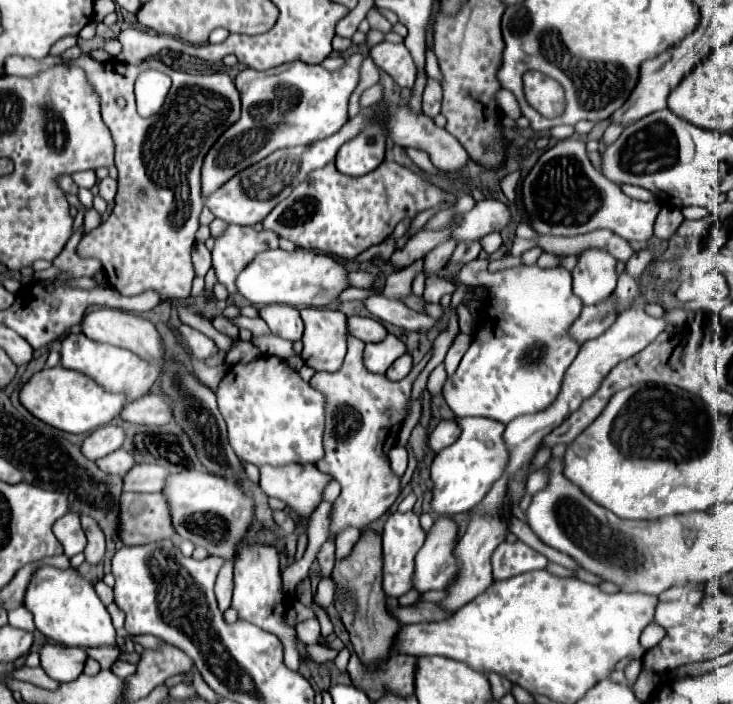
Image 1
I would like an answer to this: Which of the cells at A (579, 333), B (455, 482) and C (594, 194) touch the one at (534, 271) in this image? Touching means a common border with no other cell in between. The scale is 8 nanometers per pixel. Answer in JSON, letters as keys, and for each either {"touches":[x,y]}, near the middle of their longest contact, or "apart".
{"A":{"touches":[569,327]},"B":{"touches":[482,416]},"C":"apart"}

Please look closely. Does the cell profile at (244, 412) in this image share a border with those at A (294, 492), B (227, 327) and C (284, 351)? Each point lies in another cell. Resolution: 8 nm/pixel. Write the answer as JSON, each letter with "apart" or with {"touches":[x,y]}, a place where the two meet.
{"A":{"touches":[287,463]},"B":"apart","C":{"touches":[275,355]}}

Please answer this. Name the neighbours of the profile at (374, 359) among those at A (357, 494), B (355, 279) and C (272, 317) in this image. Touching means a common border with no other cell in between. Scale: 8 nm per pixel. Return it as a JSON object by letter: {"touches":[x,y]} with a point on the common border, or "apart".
{"A":{"touches":[364,364]},"B":"apart","C":"apart"}

